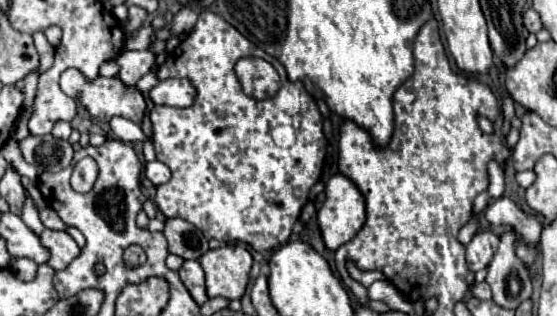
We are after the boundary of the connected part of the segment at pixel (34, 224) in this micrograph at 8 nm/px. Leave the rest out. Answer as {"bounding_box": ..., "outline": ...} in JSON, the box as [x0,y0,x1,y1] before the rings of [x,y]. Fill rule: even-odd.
{"bounding_box":[22,196,44,236],"outline":[[[26,196],[26,204],[24,204],[24,214],[22,214],[22,220],[24,220],[24,224],[36,234],[36,236],[40,236],[42,234],[42,230],[44,230],[44,224],[40,222],[40,218],[38,218],[38,210],[36,210],[36,206],[34,206],[34,202],[30,200],[30,196]]]}

